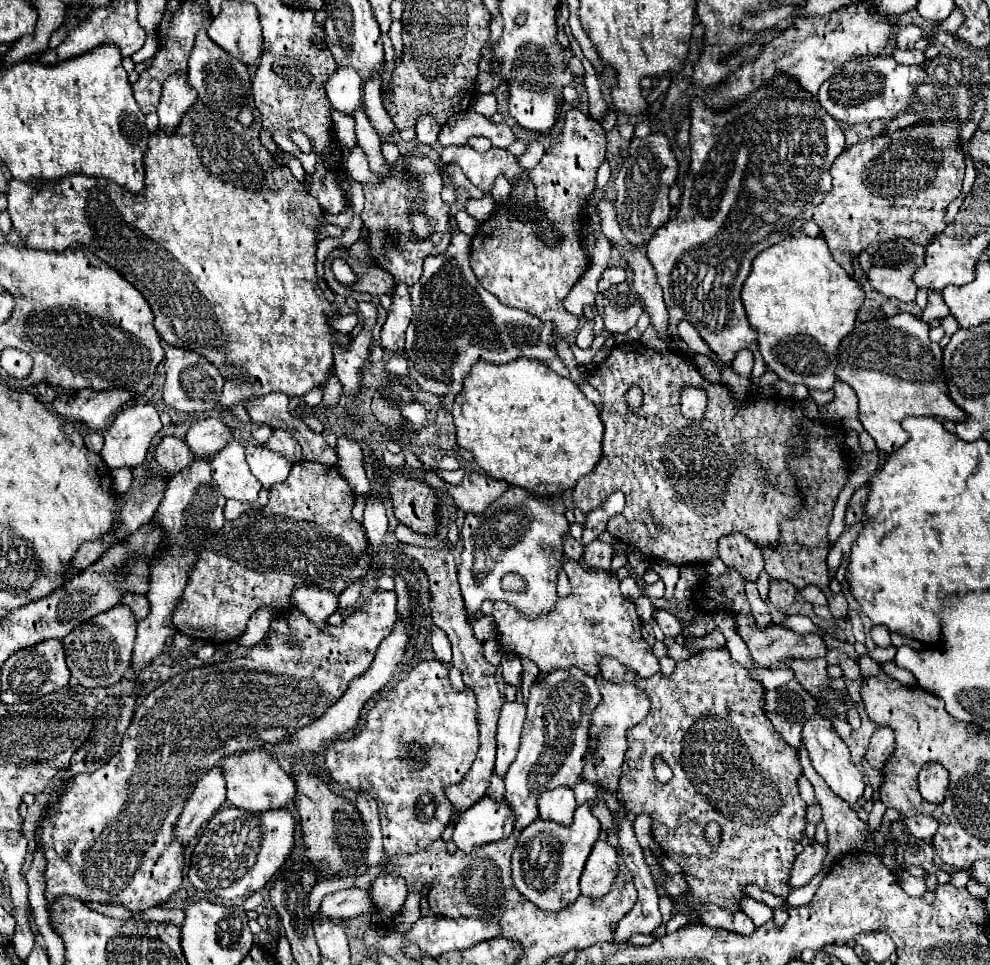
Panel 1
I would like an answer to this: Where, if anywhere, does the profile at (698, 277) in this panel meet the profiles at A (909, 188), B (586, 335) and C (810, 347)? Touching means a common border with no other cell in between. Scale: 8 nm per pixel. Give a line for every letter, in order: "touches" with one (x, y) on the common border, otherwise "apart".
A: touches (830, 182)
B: apart
C: touches (747, 277)

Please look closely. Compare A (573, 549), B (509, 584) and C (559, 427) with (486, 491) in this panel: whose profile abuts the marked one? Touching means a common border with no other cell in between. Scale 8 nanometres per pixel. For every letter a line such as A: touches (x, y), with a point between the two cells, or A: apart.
A: apart
B: apart
C: touches (494, 477)

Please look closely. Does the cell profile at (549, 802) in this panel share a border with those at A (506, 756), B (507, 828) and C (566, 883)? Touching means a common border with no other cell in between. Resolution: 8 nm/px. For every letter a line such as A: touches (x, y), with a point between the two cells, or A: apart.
A: apart
B: apart
C: touches (557, 823)

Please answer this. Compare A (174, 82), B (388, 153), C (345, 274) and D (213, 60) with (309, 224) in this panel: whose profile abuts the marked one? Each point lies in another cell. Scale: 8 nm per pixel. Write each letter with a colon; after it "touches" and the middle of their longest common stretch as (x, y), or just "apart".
A: touches (180, 120)
B: apart
C: apart
D: touches (216, 110)

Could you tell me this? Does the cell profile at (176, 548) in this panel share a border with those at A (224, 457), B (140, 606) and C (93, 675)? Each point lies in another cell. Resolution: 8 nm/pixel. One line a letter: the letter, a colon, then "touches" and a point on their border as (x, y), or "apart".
A: touches (215, 480)
B: touches (149, 609)
C: touches (133, 646)

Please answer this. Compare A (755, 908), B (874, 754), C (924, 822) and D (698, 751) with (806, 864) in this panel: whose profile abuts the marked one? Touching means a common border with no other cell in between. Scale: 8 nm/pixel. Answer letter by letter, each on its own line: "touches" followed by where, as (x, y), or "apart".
A: apart
B: apart
C: apart
D: touches (789, 874)

